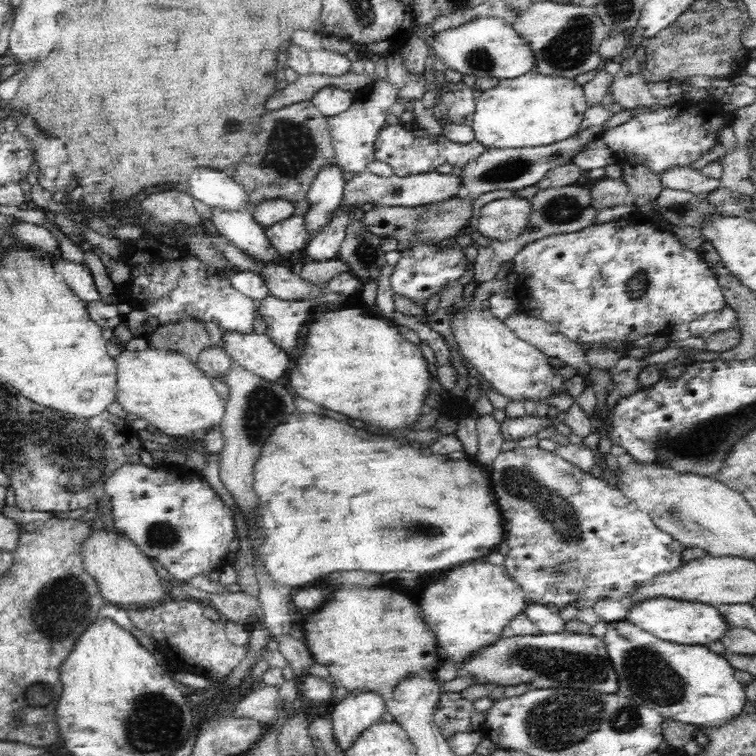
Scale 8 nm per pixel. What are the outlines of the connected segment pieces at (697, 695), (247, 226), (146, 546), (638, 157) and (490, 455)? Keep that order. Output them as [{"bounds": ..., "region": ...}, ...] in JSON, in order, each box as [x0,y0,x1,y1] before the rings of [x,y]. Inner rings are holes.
[{"bounds":[601,620,746,726],"region":[[[626,620],[607,622],[601,639],[617,674],[617,693],[632,699],[636,704],[657,710],[663,717],[696,726],[718,726],[735,719],[745,705],[746,693],[743,685],[734,676],[734,668],[729,665],[724,655],[712,652],[706,645],[668,642]]]},{"bounds":[210,207,280,261],"region":[[[212,207],[210,220],[216,226],[218,234],[226,237],[242,251],[262,259],[262,261],[280,261],[280,255],[268,240],[264,227],[253,218],[250,208],[242,210],[227,210],[224,207]]]},{"bounds":[104,462,237,581],"region":[[[126,462],[108,478],[104,488],[112,503],[113,526],[123,532],[145,556],[162,564],[175,580],[188,581],[198,574],[207,578],[211,571],[226,564],[227,551],[237,533],[232,510],[204,478],[185,465],[159,462],[150,468],[142,462]]]},{"bounds":[600,99,732,174],"region":[[[683,99],[669,107],[651,109],[650,112],[633,113],[630,120],[607,130],[600,138],[615,153],[618,162],[629,164],[632,167],[642,165],[651,171],[662,174],[666,170],[675,169],[676,166],[689,165],[699,156],[706,156],[716,146],[720,146],[720,132],[724,130],[724,126],[732,126],[732,114],[727,112],[720,102],[717,103],[713,100],[695,102],[694,100]]]},{"bounds":[475,415,505,470],"region":[[[480,415],[476,422],[476,429],[479,450],[475,464],[488,470],[500,454],[501,446],[505,441],[500,434],[500,424],[496,422],[493,415]]]}]

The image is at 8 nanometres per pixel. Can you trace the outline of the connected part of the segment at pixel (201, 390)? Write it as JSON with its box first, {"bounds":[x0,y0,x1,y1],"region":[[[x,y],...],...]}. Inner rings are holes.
{"bounds":[115,349,225,438],"region":[[[166,349],[122,352],[115,358],[116,396],[120,409],[128,415],[142,416],[162,434],[174,438],[202,437],[214,426],[221,426],[225,401],[216,393],[211,378],[186,355]]]}

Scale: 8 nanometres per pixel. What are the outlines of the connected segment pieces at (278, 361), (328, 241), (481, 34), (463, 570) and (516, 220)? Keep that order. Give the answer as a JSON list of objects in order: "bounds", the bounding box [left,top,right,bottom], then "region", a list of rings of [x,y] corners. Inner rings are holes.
[{"bounds":[222,331,291,381],"region":[[[222,331],[223,348],[231,362],[269,381],[277,381],[291,365],[290,355],[266,334]]]},{"bounds":[305,209,360,261],"region":[[[360,209],[348,210],[346,214],[342,214],[342,216],[322,225],[305,244],[306,254],[314,261],[338,258],[341,246],[346,238],[348,224],[350,224],[349,216]]]},{"bounds":[433,18,536,79],"region":[[[480,18],[472,20],[470,24],[464,24],[454,30],[446,30],[434,35],[433,52],[449,69],[458,71],[464,75],[474,77],[493,77],[502,79],[514,79],[536,72],[535,58],[530,45],[515,31],[513,25],[504,24],[499,18]]]},{"bounds":[416,558,527,683],"region":[[[482,558],[462,562],[452,570],[434,576],[424,586],[422,596],[416,597],[416,600],[420,600],[424,622],[436,635],[437,646],[440,648],[441,660],[433,676],[441,683],[457,677],[457,670],[452,662],[460,661],[489,642],[502,637],[509,620],[527,607],[524,592],[507,570]]]},{"bounds":[476,196,530,240],"region":[[[508,196],[492,200],[482,206],[476,230],[494,240],[517,237],[530,218],[530,210],[530,201],[526,198]]]}]

